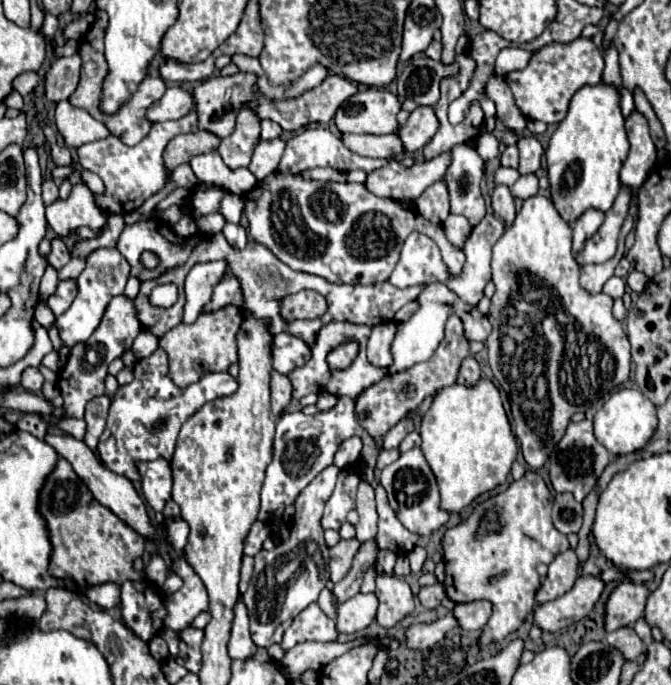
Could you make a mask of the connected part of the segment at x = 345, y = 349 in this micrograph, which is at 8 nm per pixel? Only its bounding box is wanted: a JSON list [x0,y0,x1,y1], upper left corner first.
[328,340,358,370]

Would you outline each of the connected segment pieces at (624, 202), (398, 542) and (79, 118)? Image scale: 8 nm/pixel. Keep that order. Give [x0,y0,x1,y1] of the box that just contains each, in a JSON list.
[[576,186,630,264],[376,484,418,552],[54,100,110,148]]

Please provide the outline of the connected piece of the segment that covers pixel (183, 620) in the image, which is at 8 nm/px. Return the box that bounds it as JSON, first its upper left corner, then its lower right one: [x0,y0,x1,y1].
[166,556,208,632]

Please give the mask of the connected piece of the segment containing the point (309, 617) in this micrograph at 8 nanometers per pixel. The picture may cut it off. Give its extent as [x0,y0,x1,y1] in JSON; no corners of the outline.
[282,602,338,650]

